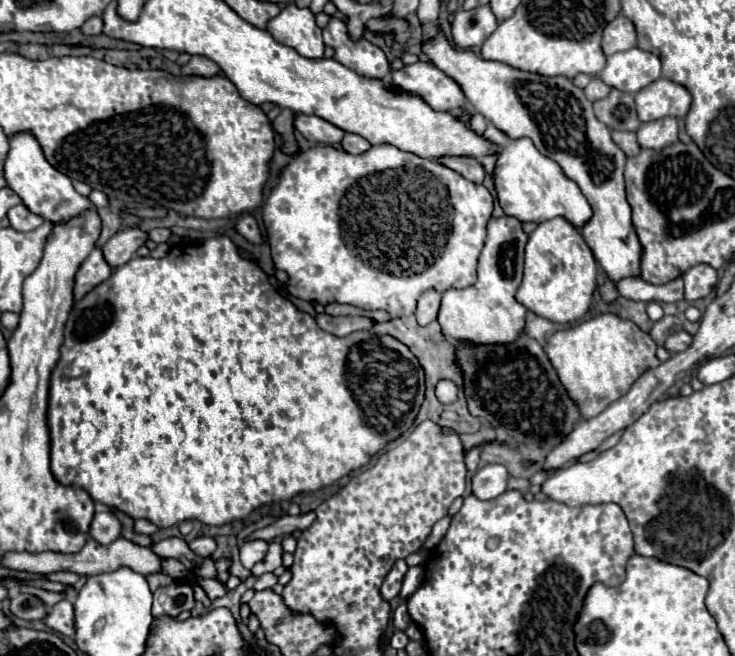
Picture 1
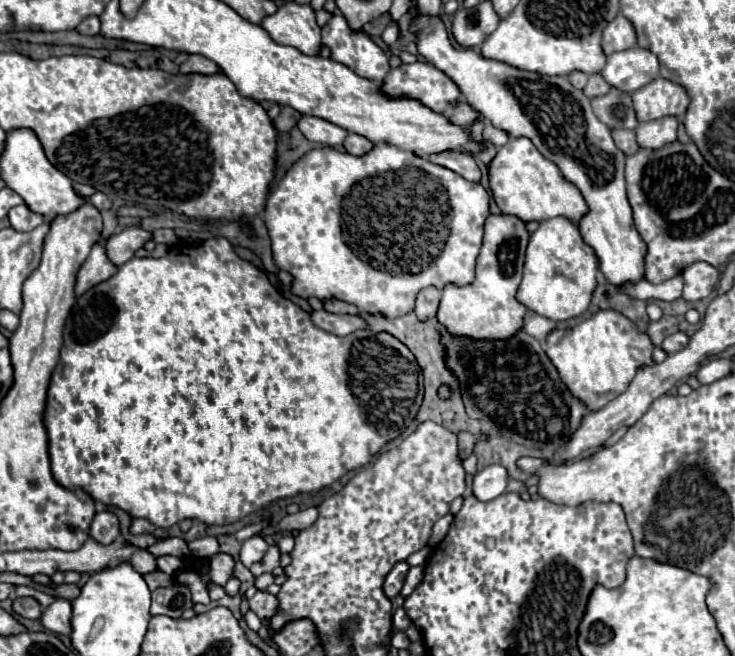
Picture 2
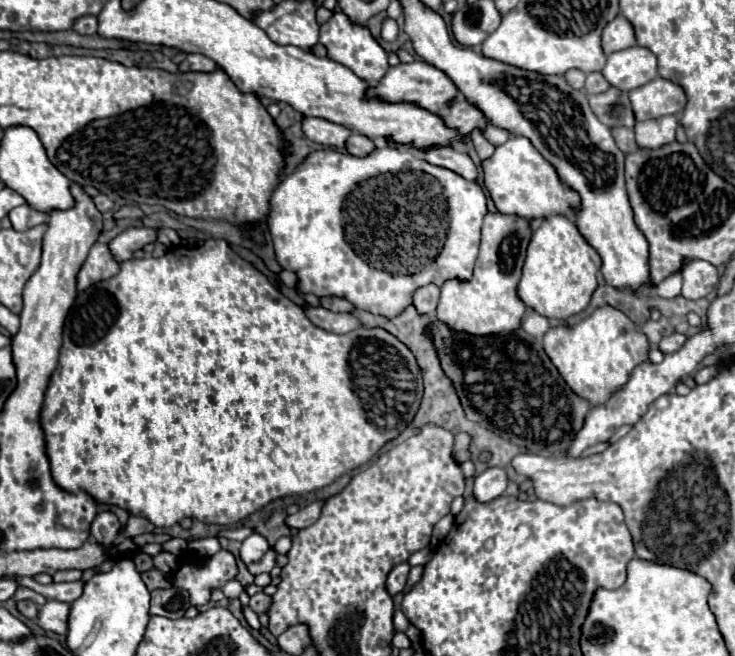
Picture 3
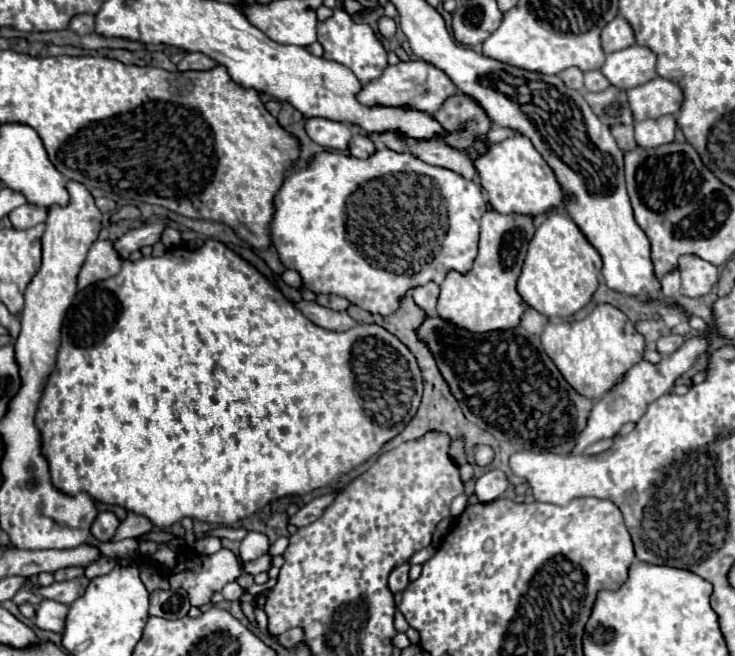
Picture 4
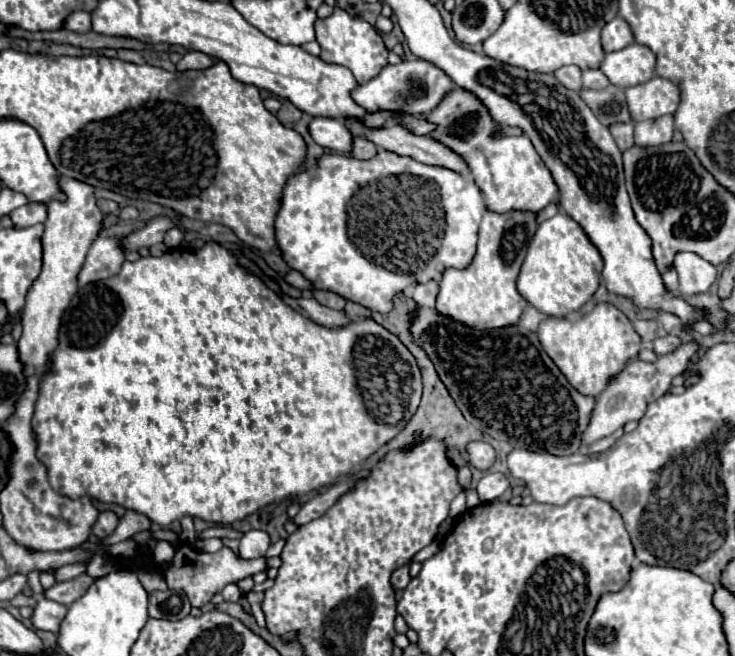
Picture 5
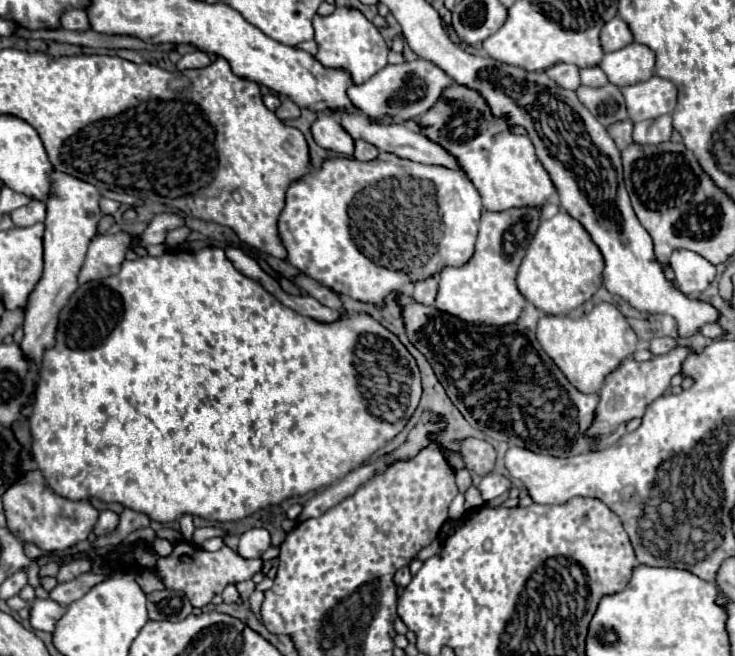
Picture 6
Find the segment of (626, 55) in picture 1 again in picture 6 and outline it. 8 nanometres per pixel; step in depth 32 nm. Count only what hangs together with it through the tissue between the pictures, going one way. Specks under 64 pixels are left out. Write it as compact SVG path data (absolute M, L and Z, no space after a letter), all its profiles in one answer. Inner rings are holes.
M632 42L622 50L604 54L600 68L618 88L638 84L654 76L654 52L644 44Z

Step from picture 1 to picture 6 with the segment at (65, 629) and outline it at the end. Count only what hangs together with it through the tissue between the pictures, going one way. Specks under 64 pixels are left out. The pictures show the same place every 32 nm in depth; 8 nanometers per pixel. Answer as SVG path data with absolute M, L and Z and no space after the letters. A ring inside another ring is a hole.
M36 598L30 606L30 626L34 630L44 630L44 632L52 632L56 622L60 620L60 616L66 612L64 606L60 606L54 600L40 600Z

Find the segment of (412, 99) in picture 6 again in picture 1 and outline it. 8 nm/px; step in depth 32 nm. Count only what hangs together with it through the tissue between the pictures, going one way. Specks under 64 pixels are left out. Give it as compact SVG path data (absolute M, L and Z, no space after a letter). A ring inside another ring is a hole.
M416 62L394 70L390 74L388 88L420 96L432 110L438 112L452 112L466 102L460 86L430 62Z

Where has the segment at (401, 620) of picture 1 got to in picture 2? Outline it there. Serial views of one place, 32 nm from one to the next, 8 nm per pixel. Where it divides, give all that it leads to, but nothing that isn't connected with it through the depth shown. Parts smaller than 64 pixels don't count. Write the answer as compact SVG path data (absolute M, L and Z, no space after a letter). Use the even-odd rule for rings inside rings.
M398 608L396 612L393 612L392 615L392 625L395 630L405 631L408 626L410 626L410 620L404 612L404 608Z

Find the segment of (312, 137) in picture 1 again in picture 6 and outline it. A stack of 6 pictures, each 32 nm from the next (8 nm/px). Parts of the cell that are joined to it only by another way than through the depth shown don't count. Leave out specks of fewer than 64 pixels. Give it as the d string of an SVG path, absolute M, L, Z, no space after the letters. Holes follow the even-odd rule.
M320 114L318 120L312 124L312 134L314 134L316 144L326 150L332 150L342 156L354 154L354 140L340 126L338 118L332 118L328 114Z

